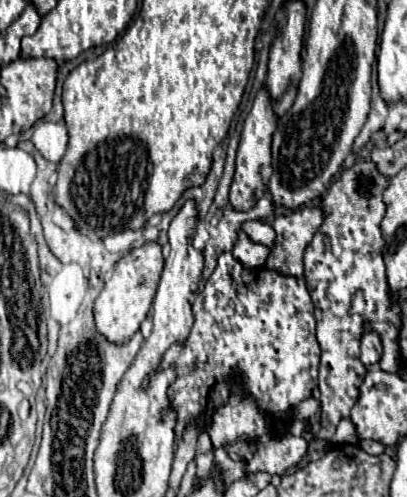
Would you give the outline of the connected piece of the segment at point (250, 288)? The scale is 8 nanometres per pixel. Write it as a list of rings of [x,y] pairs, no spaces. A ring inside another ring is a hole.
[[[230,252],[220,254],[216,270],[206,280],[204,290],[192,302],[194,326],[182,344],[170,346],[158,370],[166,370],[174,366],[176,380],[170,384],[168,398],[170,408],[176,414],[176,444],[182,440],[184,430],[190,424],[198,424],[206,428],[218,408],[222,408],[230,394],[232,384],[234,390],[246,392],[256,406],[264,412],[270,436],[280,438],[288,432],[290,420],[294,420],[294,408],[312,396],[312,388],[318,382],[318,362],[320,362],[320,346],[316,340],[316,322],[314,322],[314,304],[306,290],[306,282],[278,274],[276,270],[256,268],[250,270],[242,266]]]

